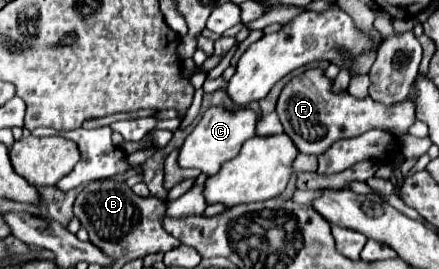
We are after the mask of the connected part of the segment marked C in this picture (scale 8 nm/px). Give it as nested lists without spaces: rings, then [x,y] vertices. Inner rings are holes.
[[[215,105],[215,107],[207,109],[201,115],[199,123],[193,127],[193,131],[187,135],[187,139],[181,147],[181,153],[179,153],[179,165],[181,167],[195,167],[201,173],[215,175],[227,159],[233,159],[239,153],[241,145],[247,139],[255,137],[255,123],[257,123],[257,113],[249,107],[229,111],[223,105]]]

